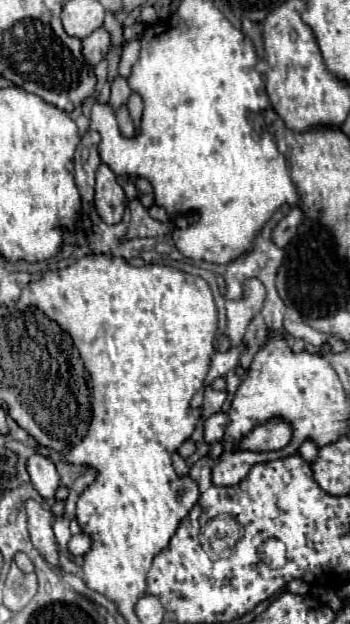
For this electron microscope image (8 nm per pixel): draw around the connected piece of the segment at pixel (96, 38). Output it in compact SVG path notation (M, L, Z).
M98 28L88 38L82 40L82 52L90 66L96 66L108 54L108 48L110 48L110 32L106 28Z

